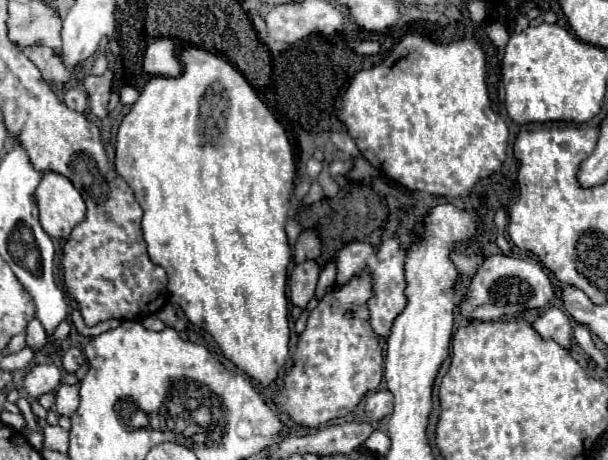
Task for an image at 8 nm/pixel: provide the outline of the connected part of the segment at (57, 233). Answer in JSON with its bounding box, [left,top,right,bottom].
[35,172,85,238]

